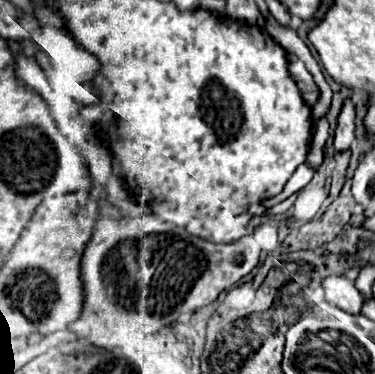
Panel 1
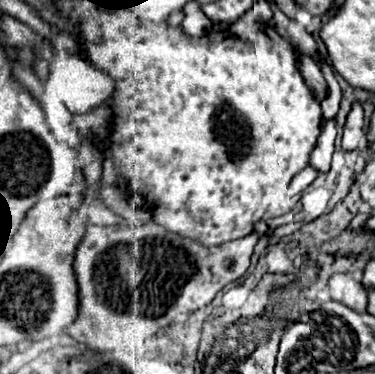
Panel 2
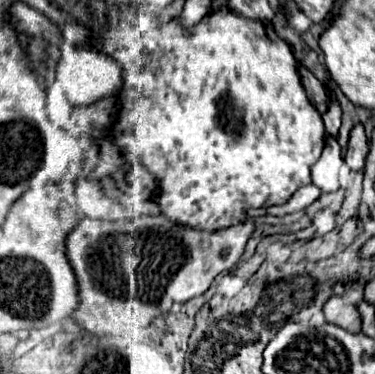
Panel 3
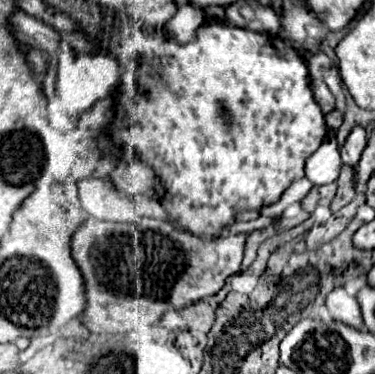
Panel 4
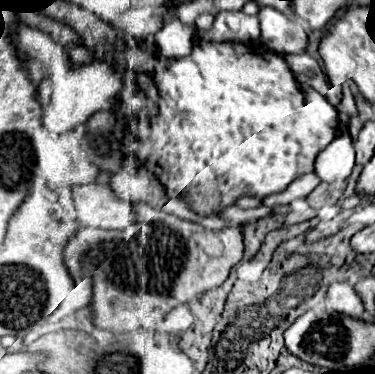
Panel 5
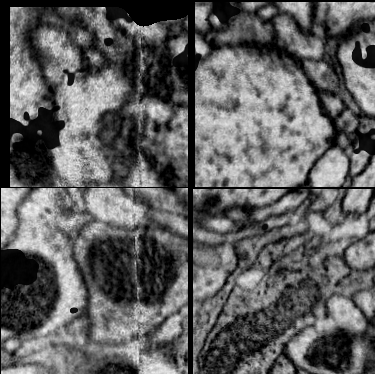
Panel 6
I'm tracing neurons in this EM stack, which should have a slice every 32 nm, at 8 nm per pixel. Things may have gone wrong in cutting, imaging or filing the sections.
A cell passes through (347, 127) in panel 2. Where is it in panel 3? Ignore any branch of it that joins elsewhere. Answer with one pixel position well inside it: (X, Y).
(357, 156)

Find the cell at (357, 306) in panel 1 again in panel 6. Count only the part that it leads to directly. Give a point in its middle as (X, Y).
(351, 319)

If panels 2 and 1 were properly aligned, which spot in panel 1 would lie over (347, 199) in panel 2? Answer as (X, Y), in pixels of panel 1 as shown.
(340, 203)

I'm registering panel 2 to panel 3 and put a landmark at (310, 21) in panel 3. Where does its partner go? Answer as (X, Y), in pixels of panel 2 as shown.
(314, 15)

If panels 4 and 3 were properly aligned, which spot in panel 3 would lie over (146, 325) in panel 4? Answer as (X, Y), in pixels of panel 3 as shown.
(138, 328)

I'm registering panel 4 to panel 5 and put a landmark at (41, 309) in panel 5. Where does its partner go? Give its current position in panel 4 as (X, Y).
(53, 307)

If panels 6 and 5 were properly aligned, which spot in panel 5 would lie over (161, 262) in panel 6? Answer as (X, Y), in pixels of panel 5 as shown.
(167, 248)

